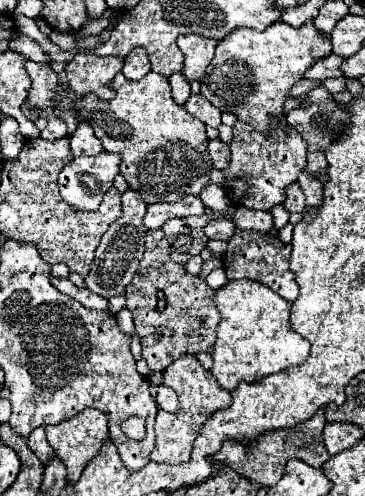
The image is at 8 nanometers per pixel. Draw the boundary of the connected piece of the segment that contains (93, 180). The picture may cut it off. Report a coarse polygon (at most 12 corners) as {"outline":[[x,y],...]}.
{"outline":[[76,156],[58,176],[64,202],[96,210],[122,156]]}

